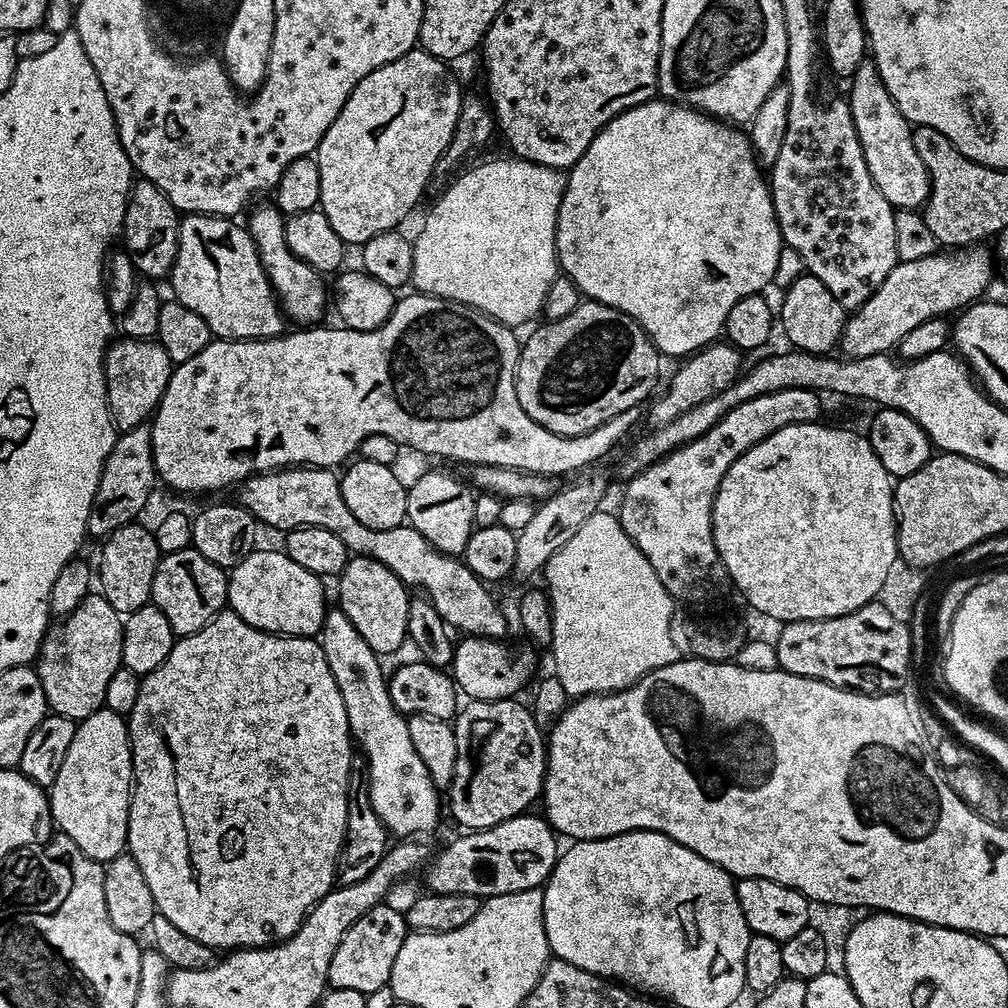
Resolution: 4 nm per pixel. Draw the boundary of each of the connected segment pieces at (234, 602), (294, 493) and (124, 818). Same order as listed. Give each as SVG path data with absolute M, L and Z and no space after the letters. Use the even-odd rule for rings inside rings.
M261 547L253 550L228 576L228 603L250 626L281 636L319 637L324 624L324 588L321 577L315 576L306 566L298 566L283 550L271 552Z
M293 466L290 468L277 468L275 472L259 472L257 476L249 476L247 480L239 485L239 503L250 515L256 517L261 525L269 524L272 528L321 528L330 530L330 534L338 534L342 542L346 542L349 553L352 556L365 556L374 558L374 562L382 562L386 570L400 579L409 589L421 588L419 590L434 606L434 609L444 619L449 629L457 628L460 634L469 636L482 636L486 640L505 639L508 632L508 616L500 609L498 601L492 597L492 592L487 583L481 580L468 568L463 559L455 556L442 554L418 530L411 526L401 526L390 530L370 530L370 526L362 526L358 518L354 518L354 513L350 511L350 506L346 506L346 501L342 499L340 489L340 476L335 471L326 468L314 468L311 466Z
M102 707L94 714L90 714L85 720L79 721L74 730L74 738L70 742L70 750L66 750L66 759L62 762L62 767L58 769L58 778L54 778L54 782L50 786L50 803L52 805L52 818L55 827L61 832L65 832L76 845L89 856L91 860L99 860L107 862L121 855L125 851L128 842L128 811L130 810L130 802L132 801L132 747L130 746L130 738L128 737L128 721L125 717L114 714L114 710Z

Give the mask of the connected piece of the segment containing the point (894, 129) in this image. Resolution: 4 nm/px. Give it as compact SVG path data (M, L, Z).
M870 60L861 63L848 87L850 90L846 93L846 99L871 180L894 208L916 210L923 207L929 196L928 171L914 149L912 126L890 98L875 64Z

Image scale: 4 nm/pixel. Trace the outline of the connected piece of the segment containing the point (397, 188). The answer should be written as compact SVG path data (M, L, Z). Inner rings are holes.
M417 46L402 54L402 58L394 58L394 62L366 74L354 86L350 98L346 98L346 106L342 106L338 118L330 122L330 130L326 130L314 153L318 174L322 174L318 207L330 218L330 226L334 226L345 245L362 246L374 234L399 229L420 195L425 195L434 166L454 134L454 122L458 122L460 113L462 91L448 68L451 67L445 61Z

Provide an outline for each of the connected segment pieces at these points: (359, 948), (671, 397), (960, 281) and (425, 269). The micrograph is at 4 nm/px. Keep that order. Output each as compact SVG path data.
M381 902L366 910L350 930L338 942L338 950L334 950L334 959L330 962L328 982L331 987L342 990L358 990L362 993L373 992L387 985L390 970L394 970L394 958L398 958L398 950L408 936L410 929L405 913L391 908L388 902Z
M713 342L707 348L701 348L700 351L692 353L681 363L684 365L669 378L668 389L660 397L657 395L651 401L652 409L646 412L649 425L659 426L674 422L678 414L698 406L698 402L706 398L714 398L716 392L729 388L742 371L740 356L742 356L741 349L734 348L727 342Z
M968 246L963 250L944 250L935 256L900 260L886 274L886 282L866 298L861 308L847 317L842 348L849 357L883 356L900 345L914 326L927 320L959 313L985 295L994 276L994 256L984 246Z
M507 158L508 160L488 160L485 164L480 164L477 168L472 168L469 172L461 171L449 183L443 192L439 193L436 205L428 212L428 217L424 220L424 229L420 232L420 237L415 237L412 249L414 250L414 266L412 267L411 287L418 292L425 292L427 296L437 296L443 300L453 300L459 304L465 304L471 308L477 308L479 312L484 312L490 318L509 326L524 324L527 320L532 320L535 316L541 315L544 303L546 302L546 290L550 290L550 282L558 274L558 261L556 258L556 219L560 203L564 197L564 188L568 184L568 177L561 169L547 168L541 164L535 164L529 160L519 158Z

